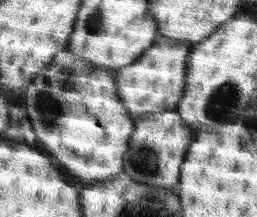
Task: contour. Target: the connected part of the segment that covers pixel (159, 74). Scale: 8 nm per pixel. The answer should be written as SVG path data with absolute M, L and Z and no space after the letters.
M158 35L156 41L137 62L116 71L121 99L136 121L146 114L175 109L189 87L189 58L195 44Z

